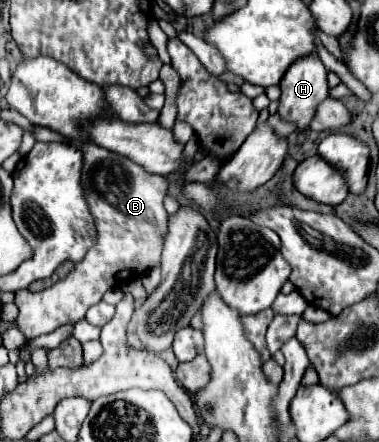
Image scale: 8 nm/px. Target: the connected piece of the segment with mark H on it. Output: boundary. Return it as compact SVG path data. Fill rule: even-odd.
M307 56L303 60L297 60L295 64L289 66L281 80L281 98L279 98L279 116L285 122L291 122L297 126L297 132L307 132L317 106L329 96L329 86L327 86L327 70L319 56Z

